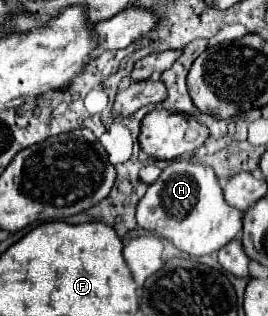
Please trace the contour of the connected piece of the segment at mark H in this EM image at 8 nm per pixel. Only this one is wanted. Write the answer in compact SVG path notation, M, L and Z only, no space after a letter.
M174 161L160 173L156 183L152 183L138 201L136 221L144 231L168 239L176 249L188 255L210 255L242 231L242 211L224 201L214 171L188 161Z

